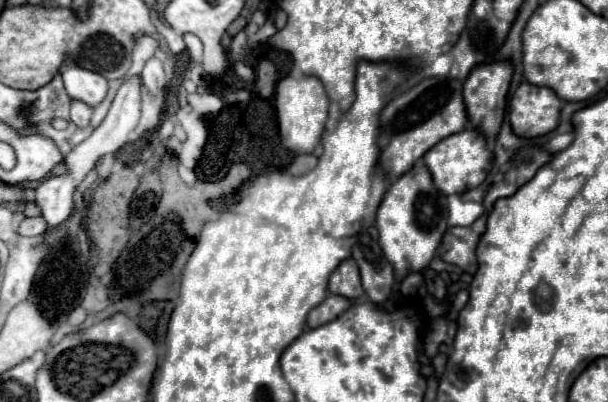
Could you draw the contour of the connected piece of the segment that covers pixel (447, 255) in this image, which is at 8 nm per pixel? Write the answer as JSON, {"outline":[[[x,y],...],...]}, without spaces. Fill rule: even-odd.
{"outline":[[[482,215],[468,229],[450,227],[448,233],[444,233],[440,257],[446,263],[458,265],[466,273],[474,273],[478,269],[478,263],[476,263],[476,243],[478,243],[482,233],[472,233],[472,231],[484,231],[484,221],[486,221],[486,215]]]}

